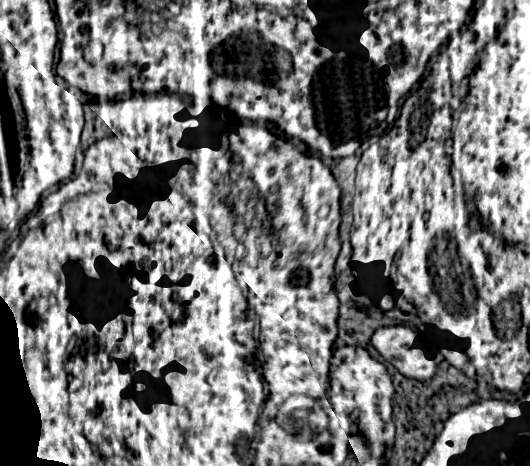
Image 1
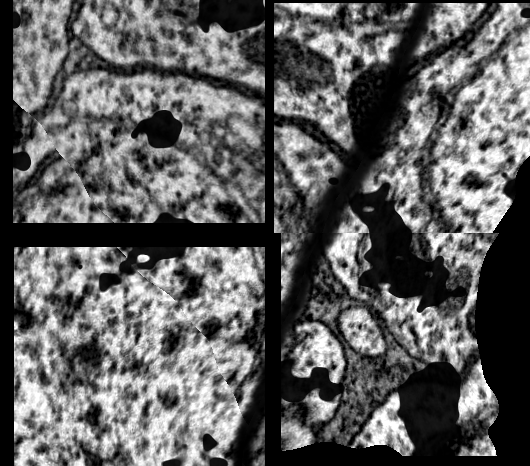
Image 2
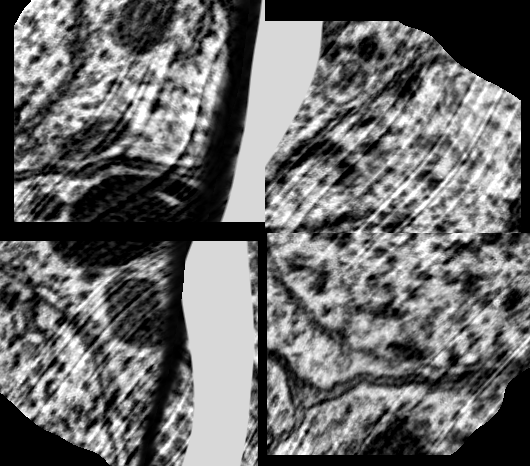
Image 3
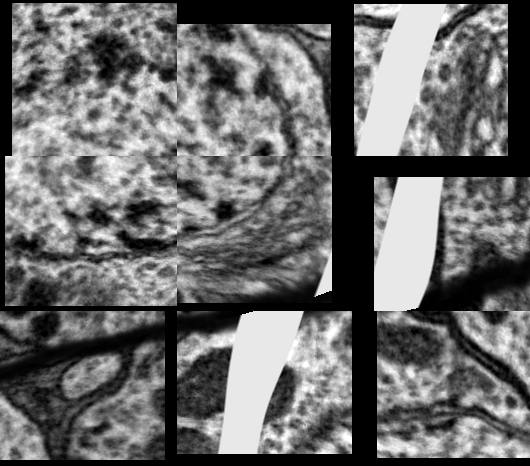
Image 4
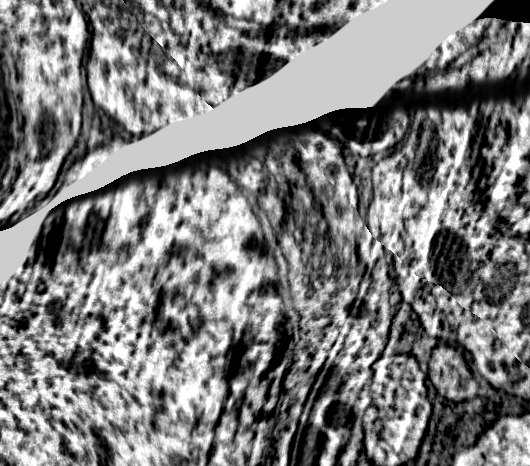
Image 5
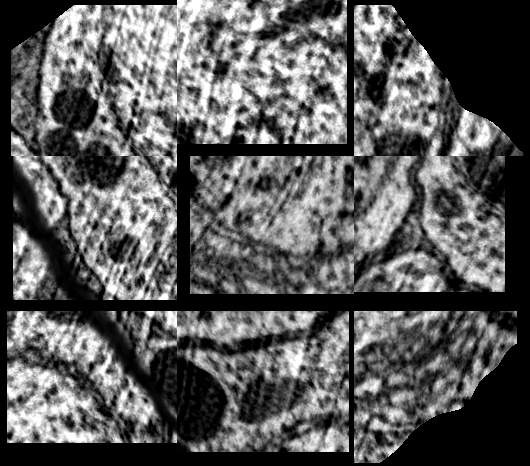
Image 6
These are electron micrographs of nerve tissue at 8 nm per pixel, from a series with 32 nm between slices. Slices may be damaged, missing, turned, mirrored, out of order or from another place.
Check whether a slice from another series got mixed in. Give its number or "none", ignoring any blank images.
none

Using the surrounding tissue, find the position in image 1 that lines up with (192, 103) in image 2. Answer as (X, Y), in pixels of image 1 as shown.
(174, 126)

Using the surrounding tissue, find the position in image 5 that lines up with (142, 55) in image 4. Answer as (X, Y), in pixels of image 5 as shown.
(84, 342)

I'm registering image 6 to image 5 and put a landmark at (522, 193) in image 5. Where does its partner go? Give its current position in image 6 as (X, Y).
(36, 389)

